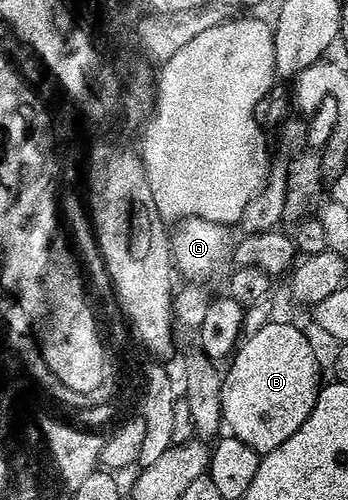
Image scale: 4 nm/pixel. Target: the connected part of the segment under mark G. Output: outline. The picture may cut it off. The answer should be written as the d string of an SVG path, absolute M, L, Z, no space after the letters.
M184 219L177 224L172 235L174 266L177 274L186 279L210 279L214 271L218 271L234 255L234 263L243 267L259 267L272 277L285 276L295 266L296 248L294 240L282 229L260 232L258 235L241 236L234 247L234 239L230 236L231 228L224 223L212 223L203 219Z

